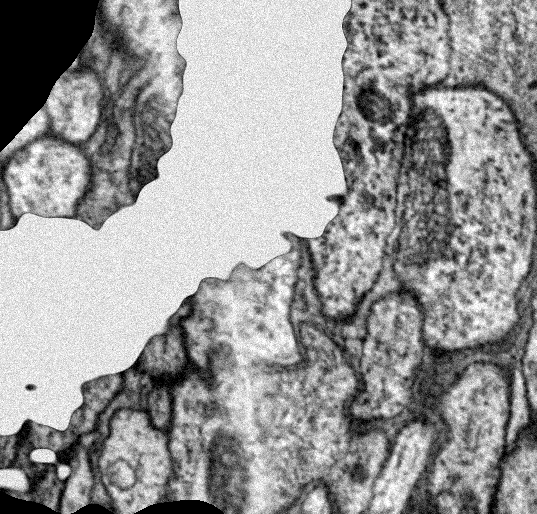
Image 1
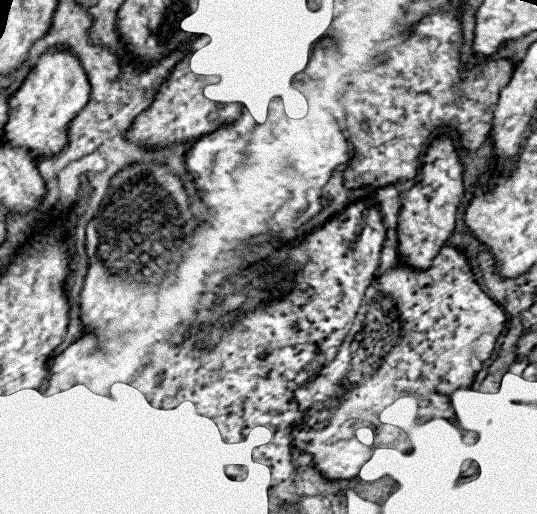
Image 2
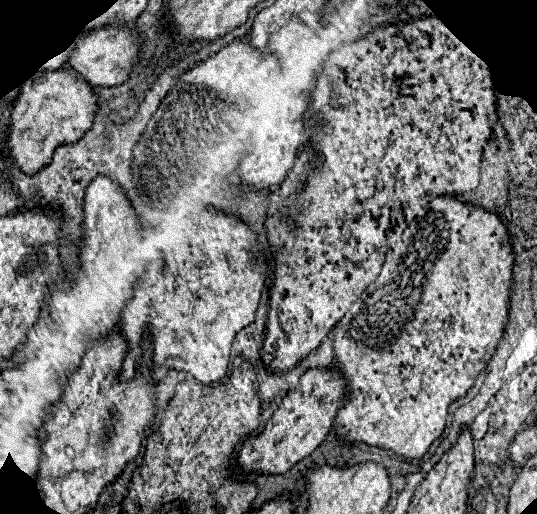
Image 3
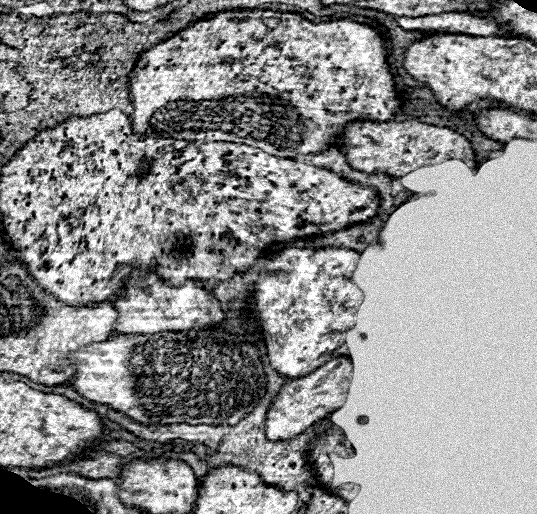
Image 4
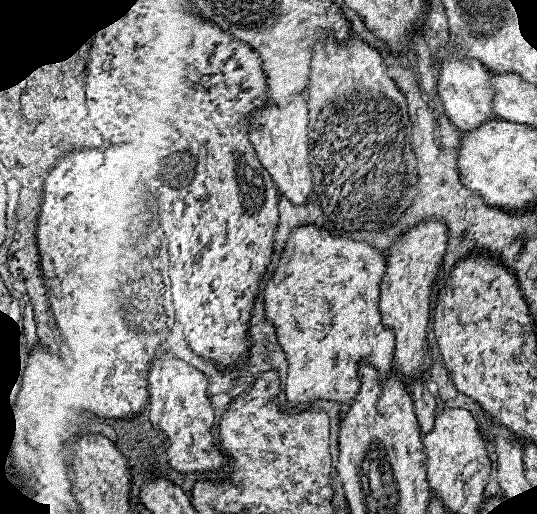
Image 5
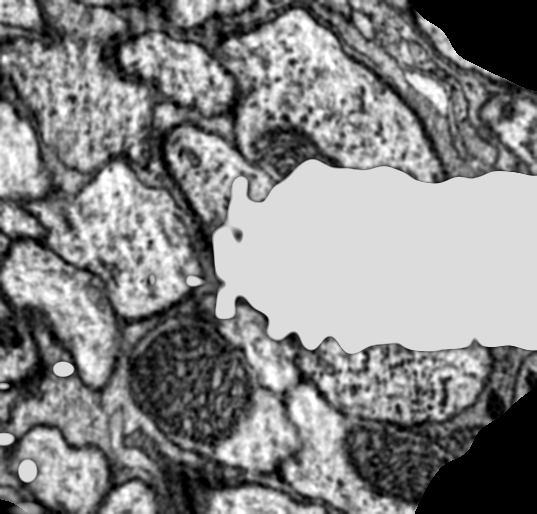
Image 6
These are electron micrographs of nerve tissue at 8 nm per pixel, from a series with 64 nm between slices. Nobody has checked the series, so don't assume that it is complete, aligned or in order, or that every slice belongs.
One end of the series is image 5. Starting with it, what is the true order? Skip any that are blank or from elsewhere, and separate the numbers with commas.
5, 1, 4, 3, 6, 2

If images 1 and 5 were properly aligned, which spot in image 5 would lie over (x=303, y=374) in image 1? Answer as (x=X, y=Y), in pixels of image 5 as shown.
(x=279, y=422)

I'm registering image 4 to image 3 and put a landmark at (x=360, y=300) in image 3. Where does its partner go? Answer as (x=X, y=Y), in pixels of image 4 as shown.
(x=259, y=147)

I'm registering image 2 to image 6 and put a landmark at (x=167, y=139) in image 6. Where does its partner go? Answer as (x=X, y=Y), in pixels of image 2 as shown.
(x=369, y=208)

